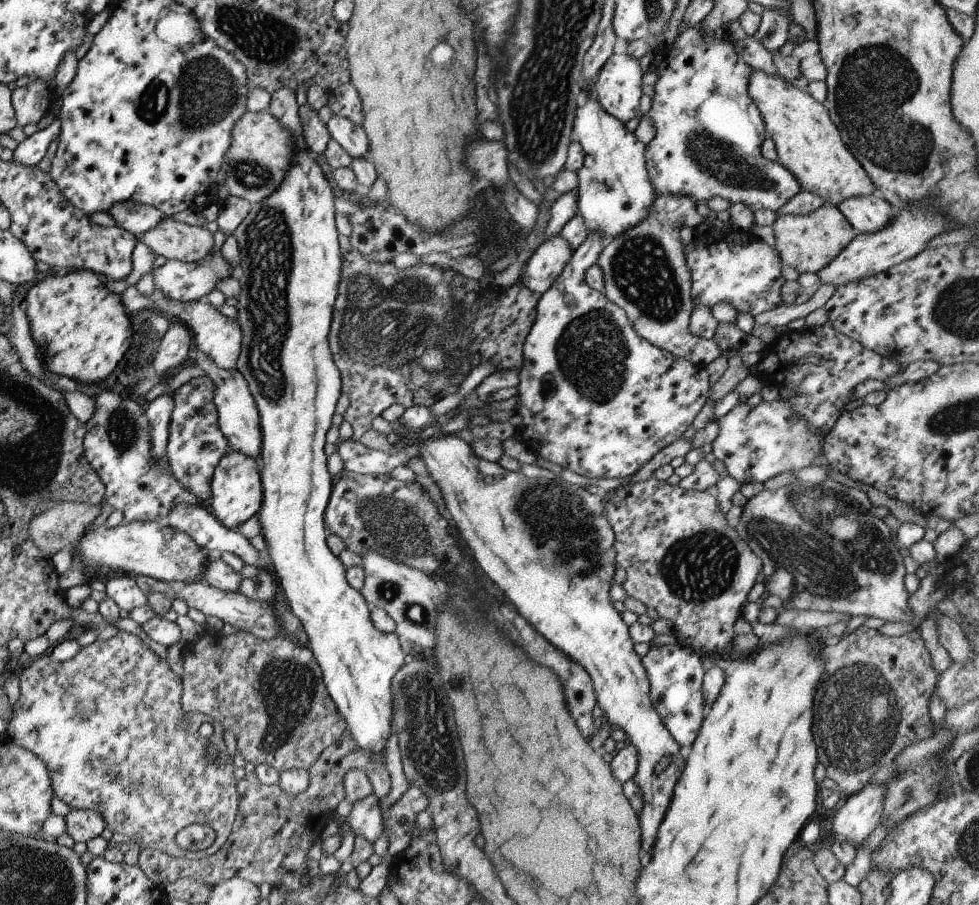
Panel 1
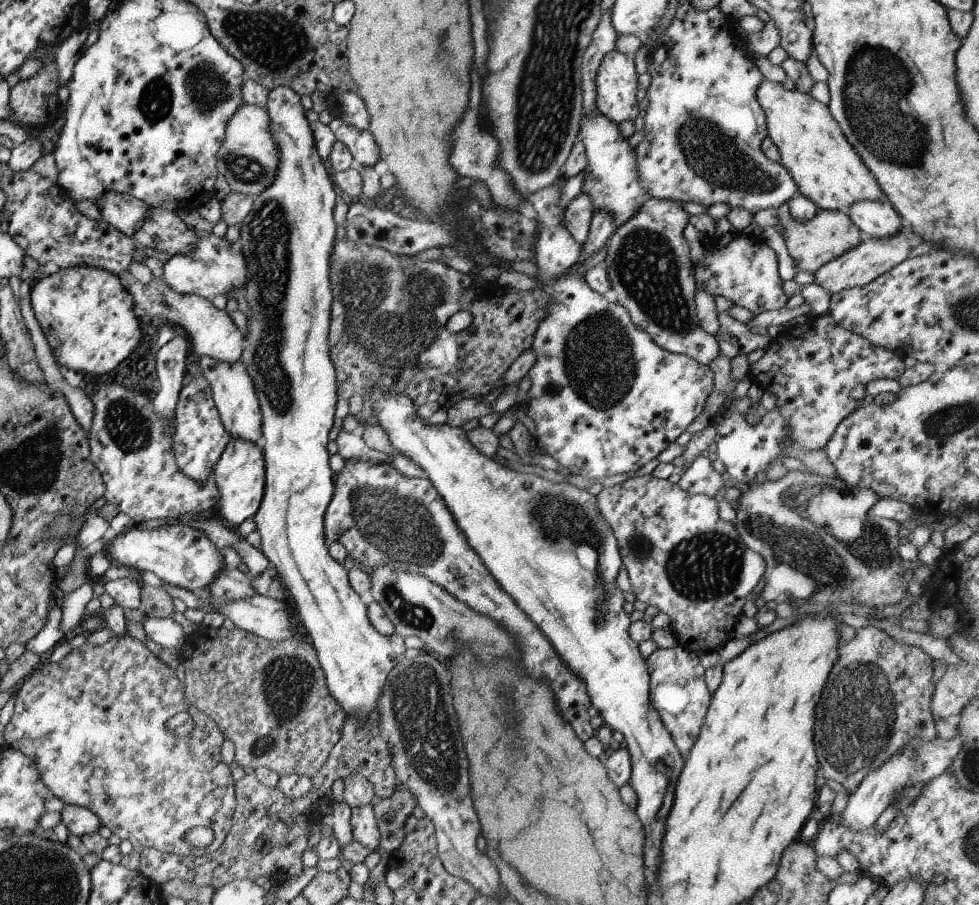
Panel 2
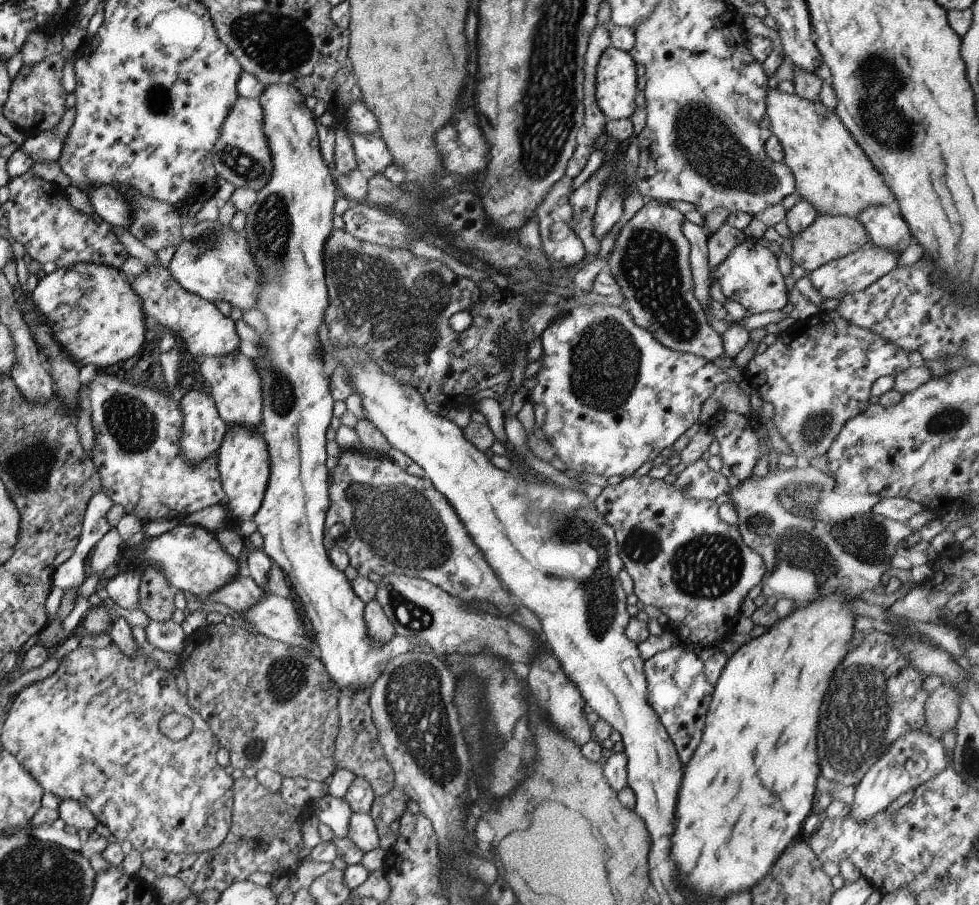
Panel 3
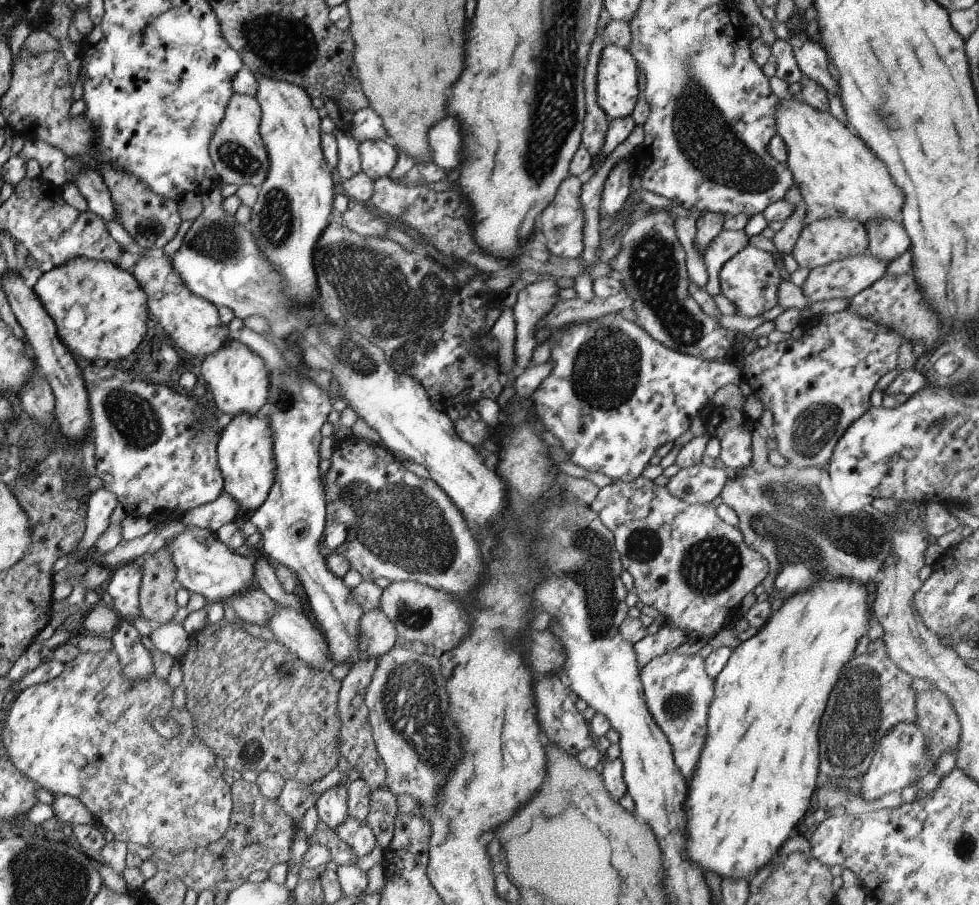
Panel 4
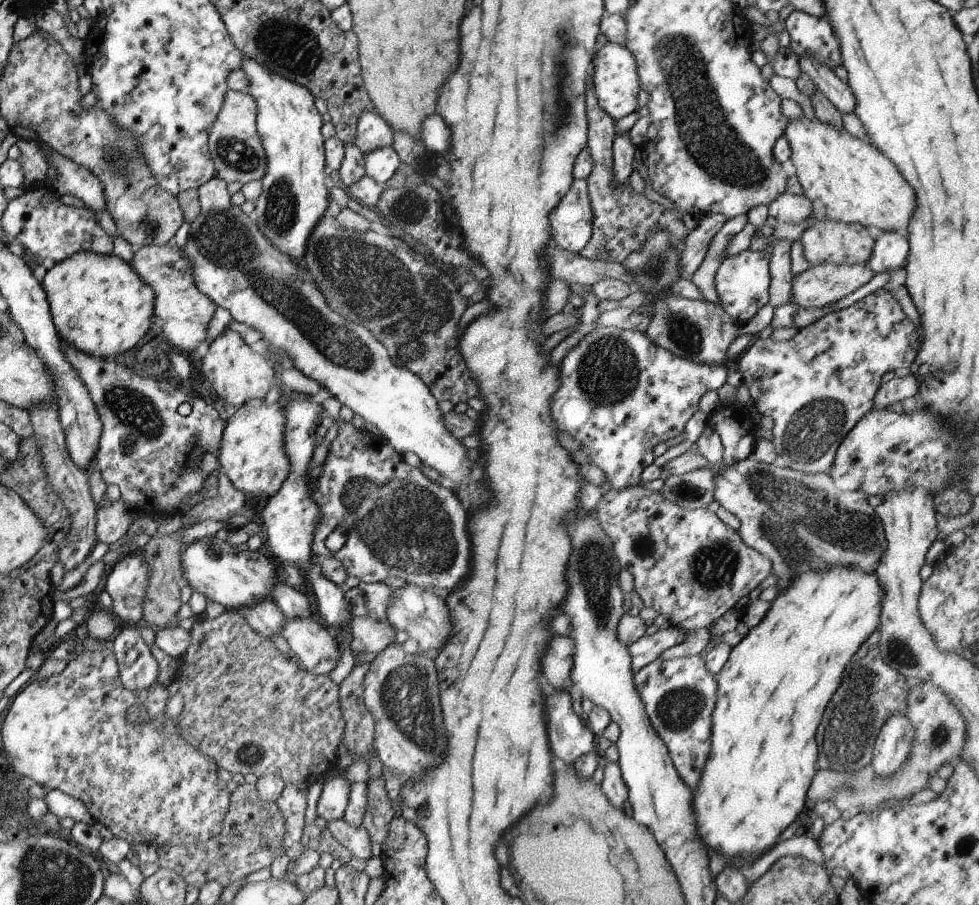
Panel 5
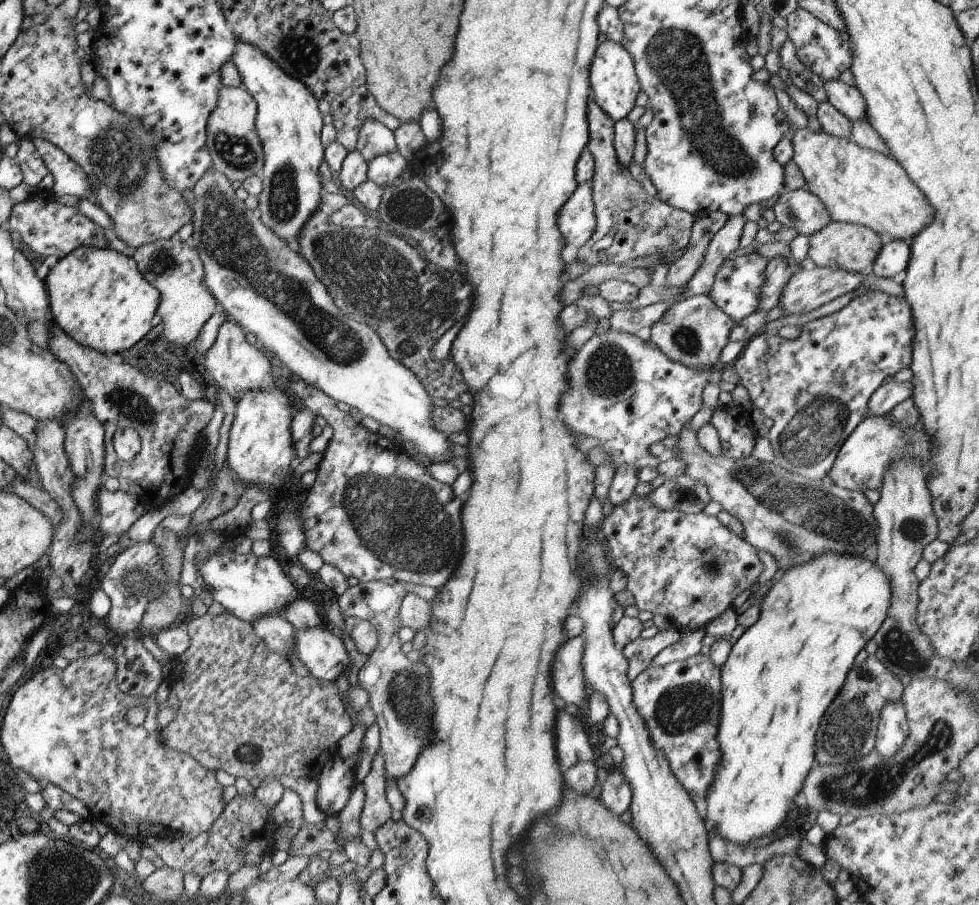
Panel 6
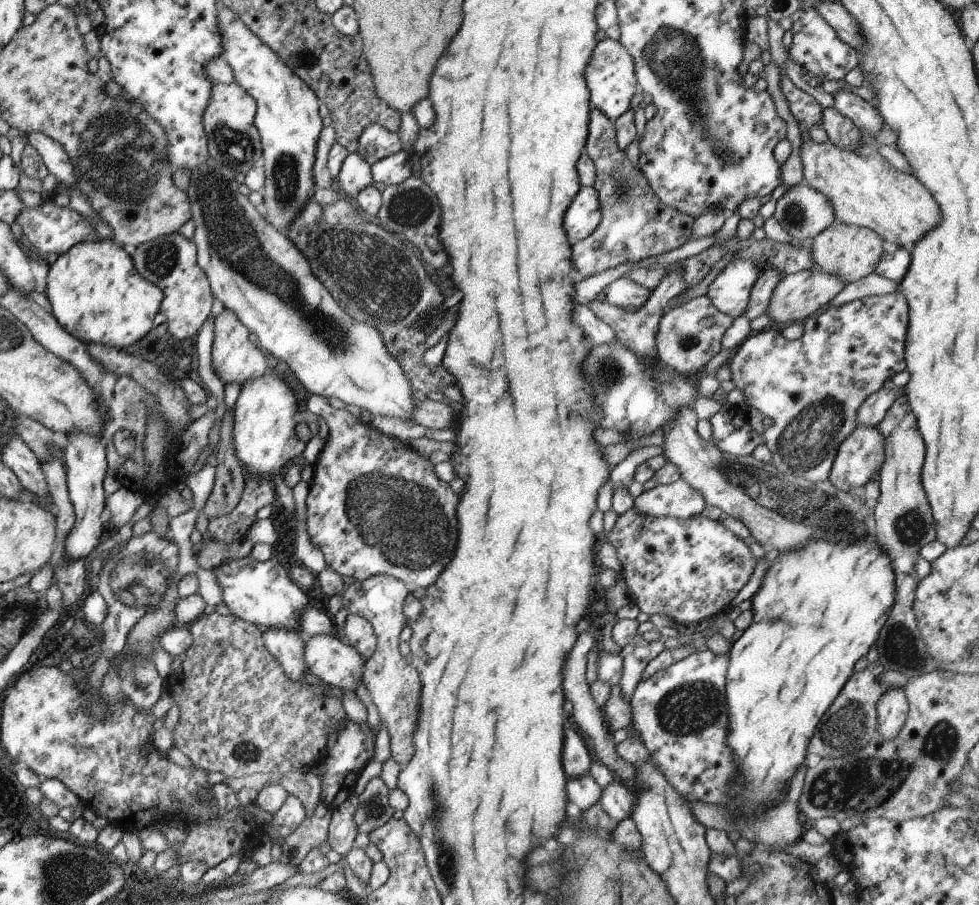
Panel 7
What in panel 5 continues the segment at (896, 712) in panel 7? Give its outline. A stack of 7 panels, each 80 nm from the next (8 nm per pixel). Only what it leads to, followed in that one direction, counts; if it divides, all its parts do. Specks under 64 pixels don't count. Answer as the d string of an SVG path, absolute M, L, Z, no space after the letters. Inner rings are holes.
M893 714L883 722L870 759L871 770L879 778L887 778L899 770L905 758L911 752L913 742L913 726L905 716Z

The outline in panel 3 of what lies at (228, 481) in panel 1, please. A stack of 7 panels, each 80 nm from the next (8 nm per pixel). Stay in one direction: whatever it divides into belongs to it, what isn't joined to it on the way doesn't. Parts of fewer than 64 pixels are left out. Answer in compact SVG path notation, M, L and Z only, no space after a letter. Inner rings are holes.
M230 426L225 432L216 454L216 470L224 495L228 518L241 522L250 520L259 510L269 477L269 458L259 430Z

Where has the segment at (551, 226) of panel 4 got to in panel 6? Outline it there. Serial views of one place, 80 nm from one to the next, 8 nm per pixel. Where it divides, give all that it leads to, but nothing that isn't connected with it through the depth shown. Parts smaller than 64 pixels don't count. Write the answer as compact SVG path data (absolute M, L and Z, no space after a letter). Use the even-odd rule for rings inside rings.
M579 182L568 200L557 210L557 230L563 244L579 248L593 234L595 216L590 184Z

